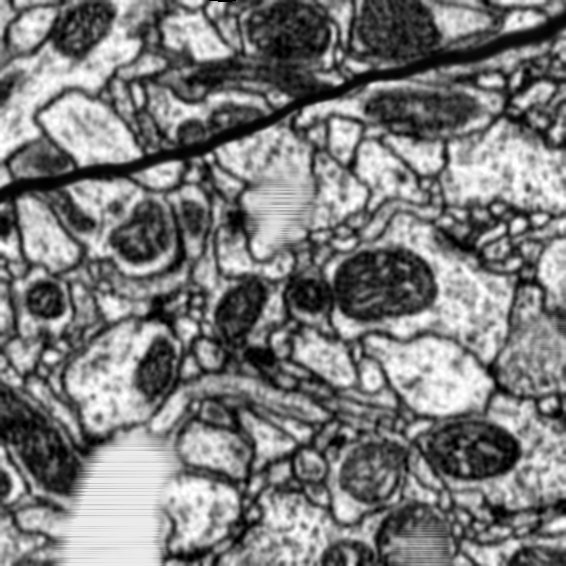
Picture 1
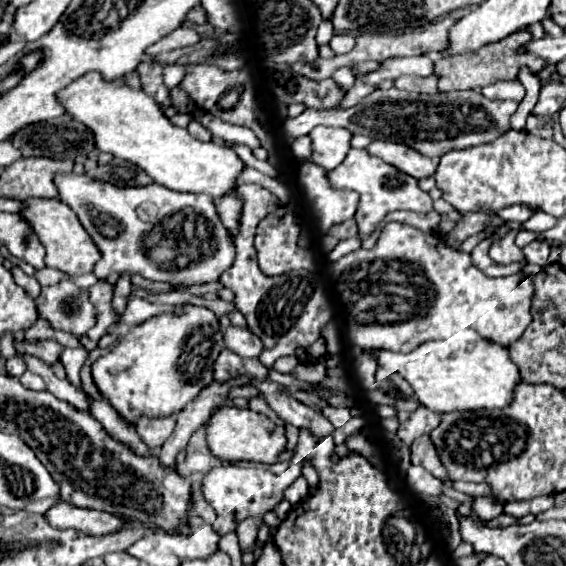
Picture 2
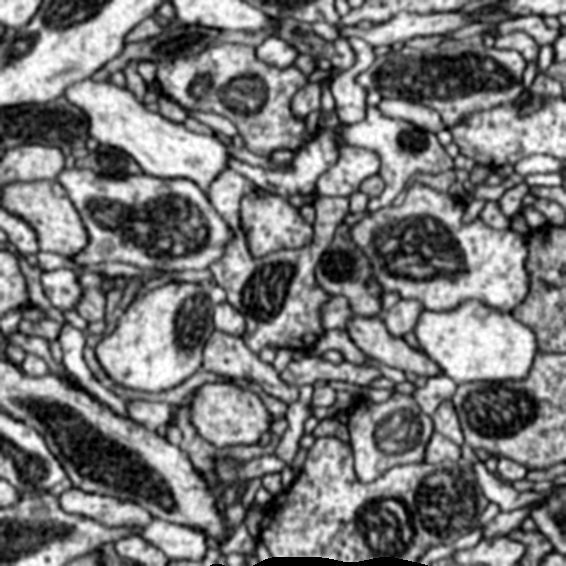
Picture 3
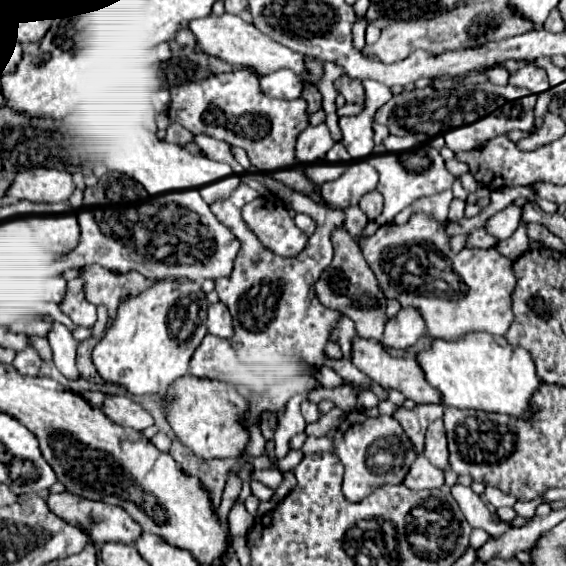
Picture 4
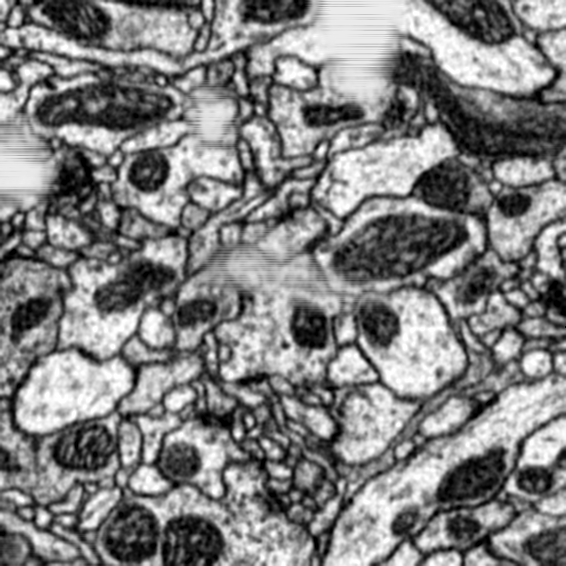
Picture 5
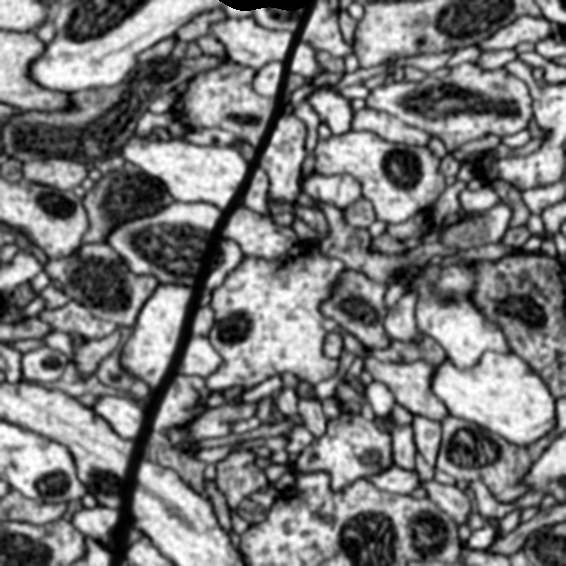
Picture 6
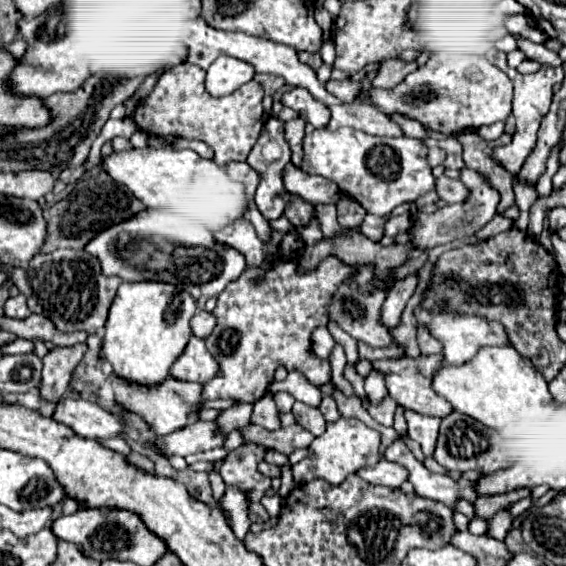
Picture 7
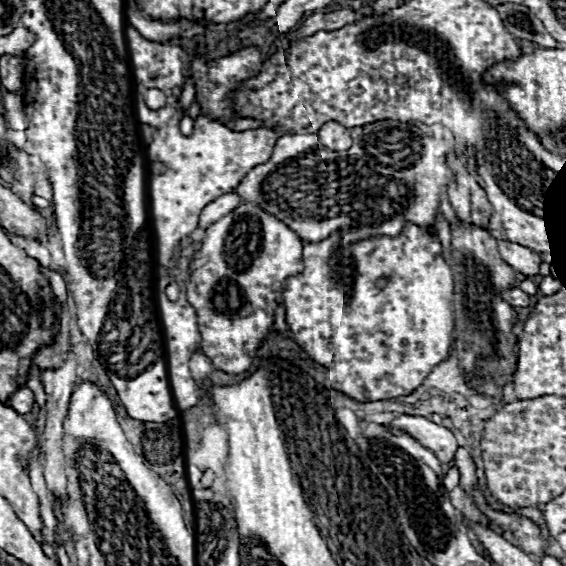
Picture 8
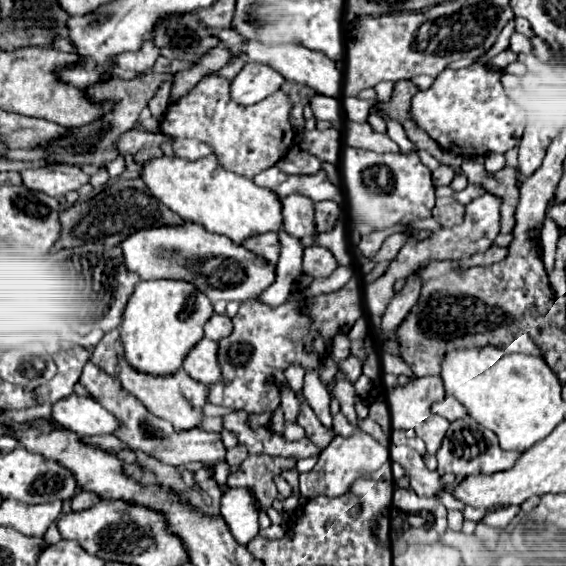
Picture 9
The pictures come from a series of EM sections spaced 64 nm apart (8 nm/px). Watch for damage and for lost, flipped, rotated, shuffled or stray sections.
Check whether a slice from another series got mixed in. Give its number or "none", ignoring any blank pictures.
8

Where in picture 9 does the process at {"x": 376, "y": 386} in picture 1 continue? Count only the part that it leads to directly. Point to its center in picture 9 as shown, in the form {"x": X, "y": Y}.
{"x": 396, "y": 311}

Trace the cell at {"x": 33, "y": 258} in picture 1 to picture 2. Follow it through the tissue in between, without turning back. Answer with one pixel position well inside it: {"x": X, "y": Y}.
{"x": 69, "y": 248}

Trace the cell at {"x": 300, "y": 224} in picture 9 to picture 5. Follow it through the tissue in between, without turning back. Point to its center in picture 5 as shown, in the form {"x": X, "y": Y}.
{"x": 260, "y": 134}

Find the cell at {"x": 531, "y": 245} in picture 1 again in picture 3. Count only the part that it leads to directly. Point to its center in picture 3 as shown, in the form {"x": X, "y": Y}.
{"x": 553, "y": 212}

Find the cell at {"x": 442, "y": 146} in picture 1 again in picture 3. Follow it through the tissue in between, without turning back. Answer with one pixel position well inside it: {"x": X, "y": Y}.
{"x": 429, "y": 120}

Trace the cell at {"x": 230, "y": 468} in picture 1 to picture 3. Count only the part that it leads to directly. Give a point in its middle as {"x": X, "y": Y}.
{"x": 225, "y": 416}

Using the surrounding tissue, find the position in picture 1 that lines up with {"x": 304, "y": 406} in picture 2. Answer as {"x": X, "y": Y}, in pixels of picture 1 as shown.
{"x": 261, "y": 417}

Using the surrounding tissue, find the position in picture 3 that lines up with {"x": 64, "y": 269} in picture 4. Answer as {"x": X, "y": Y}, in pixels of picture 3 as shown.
{"x": 67, "y": 268}

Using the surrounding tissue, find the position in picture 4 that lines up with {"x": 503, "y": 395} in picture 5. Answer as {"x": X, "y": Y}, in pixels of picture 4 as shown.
{"x": 60, "y": 388}

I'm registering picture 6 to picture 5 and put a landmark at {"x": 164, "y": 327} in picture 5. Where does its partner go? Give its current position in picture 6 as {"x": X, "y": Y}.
{"x": 393, "y": 324}

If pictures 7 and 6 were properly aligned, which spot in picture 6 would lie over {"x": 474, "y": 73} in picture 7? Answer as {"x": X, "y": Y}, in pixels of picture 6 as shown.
{"x": 495, "y": 83}

